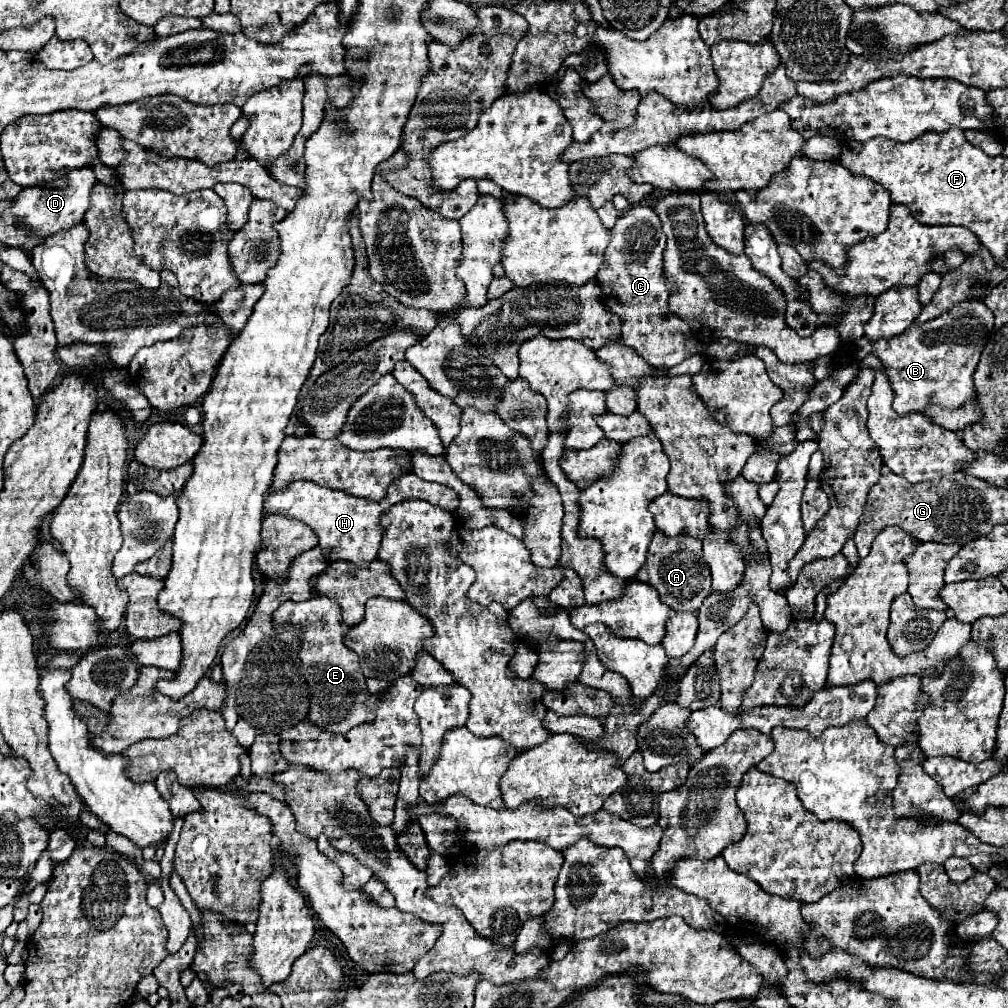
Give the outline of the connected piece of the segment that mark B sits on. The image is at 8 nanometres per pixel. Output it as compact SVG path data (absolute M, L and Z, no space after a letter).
M980 299L962 301L932 321L922 325L914 323L898 337L878 341L868 341L868 337L858 339L856 357L862 359L872 353L882 361L884 373L894 389L894 411L900 415L922 411L930 403L956 409L974 395L972 375L980 353L988 343L992 327L994 315Z

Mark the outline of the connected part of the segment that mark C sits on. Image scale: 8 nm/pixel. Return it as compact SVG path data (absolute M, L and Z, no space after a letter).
M636 205L618 217L610 245L606 247L606 265L598 269L602 301L614 315L620 317L622 341L636 349L638 355L652 367L674 367L692 353L706 355L706 343L690 337L690 325L670 313L670 285L666 285L666 279L662 277L664 247L666 235L658 215L652 207Z

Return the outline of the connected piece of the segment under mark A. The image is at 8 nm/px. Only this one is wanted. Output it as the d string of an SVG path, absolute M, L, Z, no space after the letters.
M654 531L654 537L648 549L648 561L638 571L636 579L656 587L656 591L660 593L660 601L680 613L698 611L706 595L712 591L710 569L702 557L702 541L692 539L692 537L666 539L666 535L658 531Z

